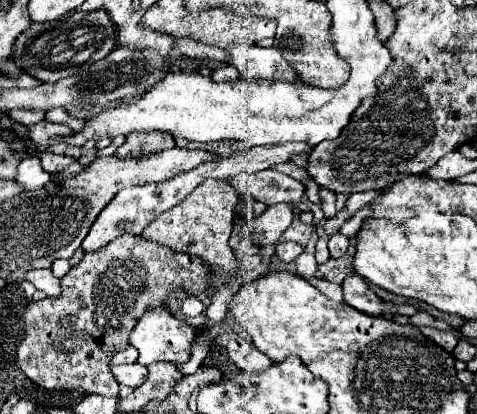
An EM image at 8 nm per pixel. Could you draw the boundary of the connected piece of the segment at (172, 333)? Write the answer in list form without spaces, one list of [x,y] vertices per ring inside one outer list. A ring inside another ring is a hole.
[[[165,305],[149,309],[139,323],[135,325],[135,329],[131,331],[131,339],[129,343],[139,351],[139,365],[149,367],[151,363],[159,363],[159,361],[169,361],[169,363],[185,363],[189,361],[191,355],[191,343],[197,337],[197,329],[191,327],[187,321],[177,319],[175,315],[171,315],[167,311]]]

